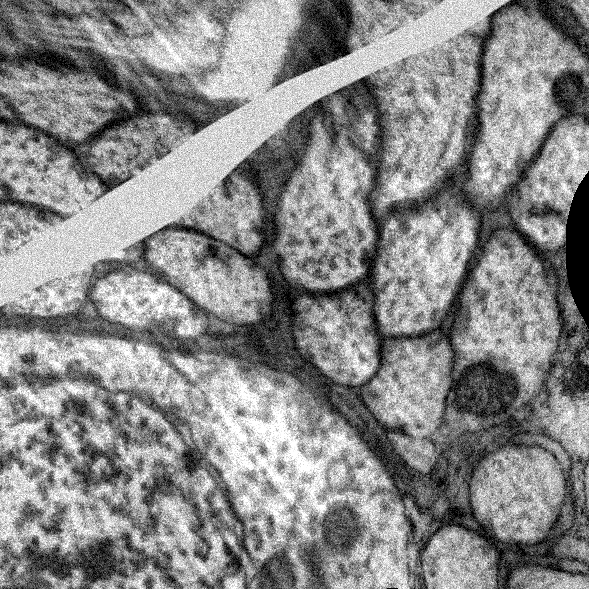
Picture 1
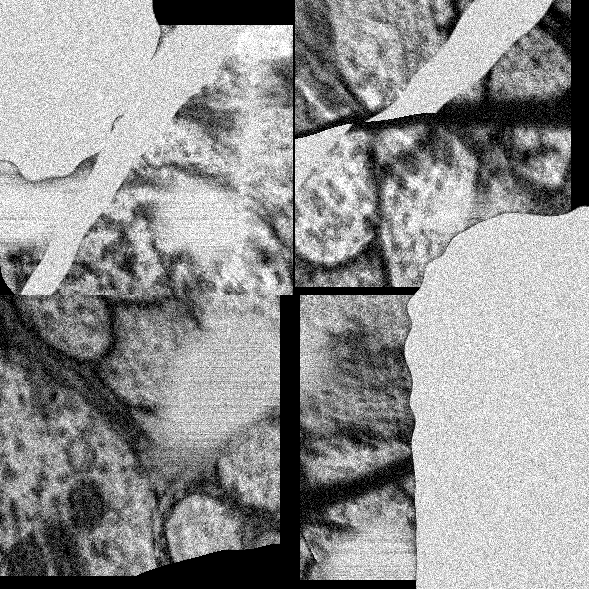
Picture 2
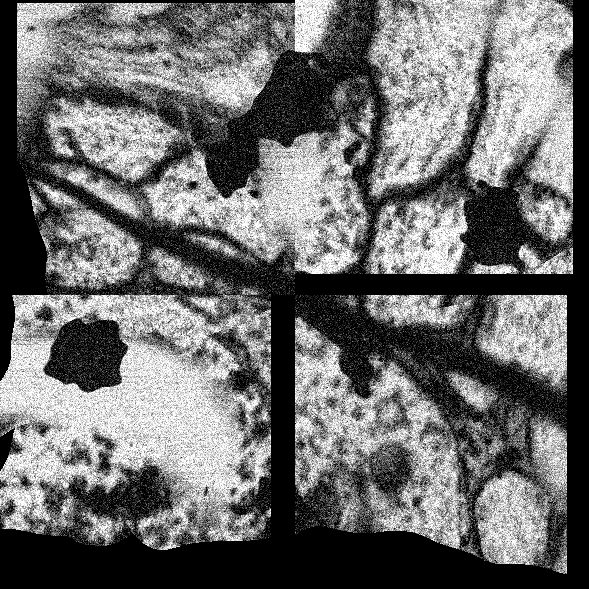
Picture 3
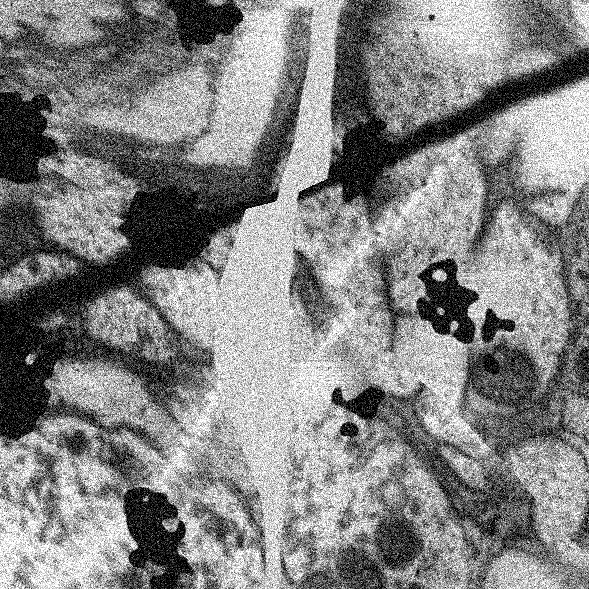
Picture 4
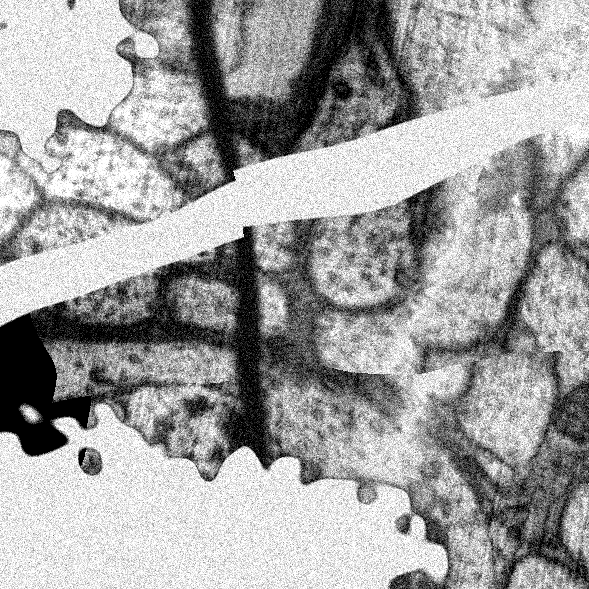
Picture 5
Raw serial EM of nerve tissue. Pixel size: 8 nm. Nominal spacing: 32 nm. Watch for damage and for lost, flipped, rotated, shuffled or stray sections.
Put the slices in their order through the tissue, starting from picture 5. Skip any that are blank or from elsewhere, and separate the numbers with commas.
5, 4, 2, 1, 3

